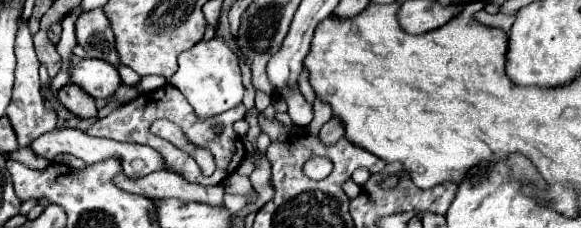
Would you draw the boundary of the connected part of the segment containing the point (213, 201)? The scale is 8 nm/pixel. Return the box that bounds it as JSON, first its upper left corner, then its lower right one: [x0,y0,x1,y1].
[116,171,224,209]

